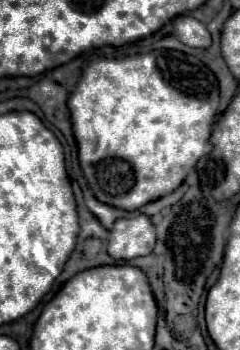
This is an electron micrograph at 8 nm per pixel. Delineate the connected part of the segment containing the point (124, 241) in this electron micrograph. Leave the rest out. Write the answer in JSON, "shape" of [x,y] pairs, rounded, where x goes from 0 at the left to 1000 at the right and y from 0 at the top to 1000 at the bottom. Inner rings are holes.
{"shape":[[[604,611],[571,623],[496,623],[454,657],[446,720],[479,743],[554,743],[613,731],[646,703],[646,651]]]}

